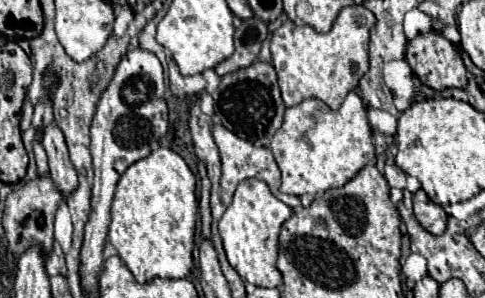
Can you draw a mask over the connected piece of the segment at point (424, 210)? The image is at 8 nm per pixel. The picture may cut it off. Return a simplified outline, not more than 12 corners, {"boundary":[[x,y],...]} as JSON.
{"boundary":[[420,189],[414,193],[414,215],[432,235],[446,231],[446,211]]}

